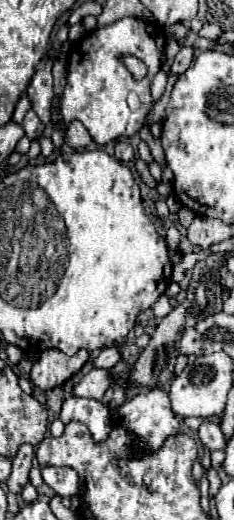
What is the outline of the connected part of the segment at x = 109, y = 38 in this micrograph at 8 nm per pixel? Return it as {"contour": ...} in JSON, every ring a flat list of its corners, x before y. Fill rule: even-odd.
{"contour":[[124,17,112,25,100,27,90,35,90,41,80,41,80,61,70,61,66,87,60,97,60,105,52,107,52,125,64,121,70,125,74,119,80,121,96,145,106,145,120,137,132,137,142,127,146,113,154,105,150,97,150,83,162,65,164,41,154,25,146,25,134,17],[124,55,138,57,148,67,148,75,142,81,136,81,126,65,122,63],[136,91,140,97,140,109,130,111,126,105,126,95]]}

